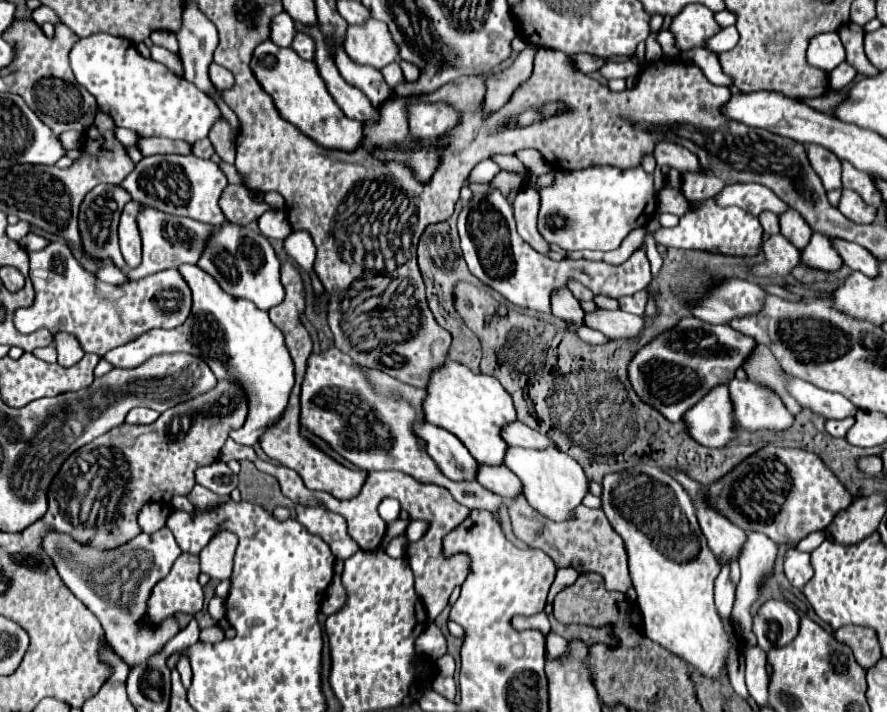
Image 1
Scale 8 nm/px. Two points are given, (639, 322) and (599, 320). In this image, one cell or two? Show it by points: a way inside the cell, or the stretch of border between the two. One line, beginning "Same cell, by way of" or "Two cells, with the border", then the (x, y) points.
Same cell, by way of (619, 316)

